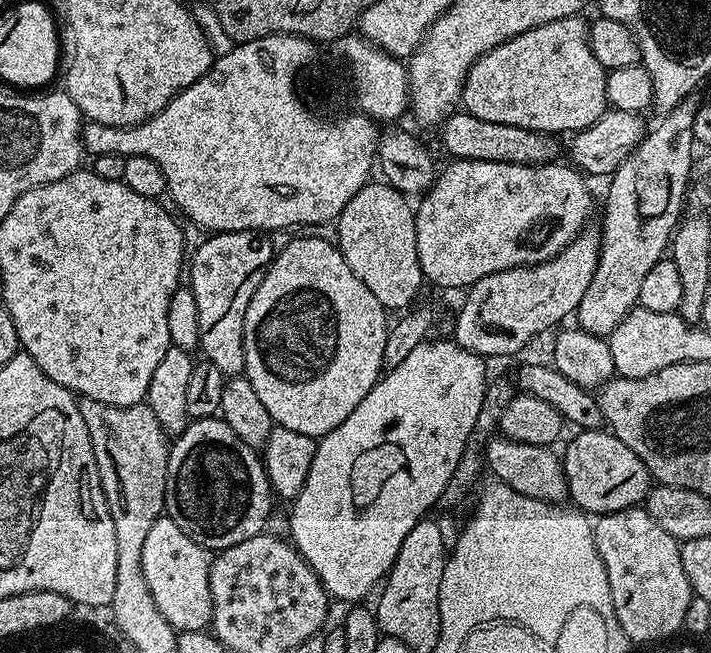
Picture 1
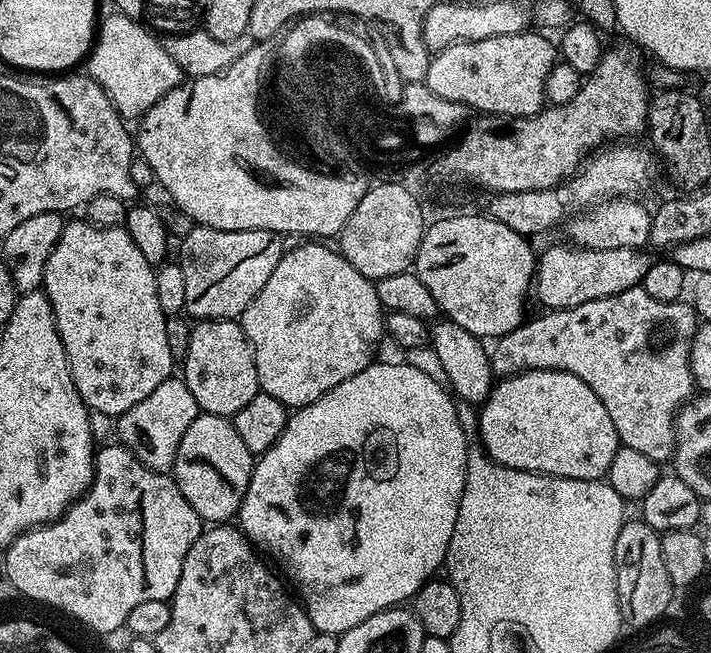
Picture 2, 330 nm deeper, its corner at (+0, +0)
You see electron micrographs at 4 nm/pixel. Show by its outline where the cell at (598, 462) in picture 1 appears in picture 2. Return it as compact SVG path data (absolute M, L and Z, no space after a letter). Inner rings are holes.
M530 370L519 372L513 376L497 379L492 385L492 393L479 405L480 412L480 440L479 447L483 448L484 455L490 457L507 468L517 468L523 472L542 472L546 476L561 476L562 478L578 478L579 480L603 480L610 470L610 462L614 462L614 454L622 447L618 438L618 430L614 430L614 422L610 422L610 414L606 414L606 406L602 406L602 398L582 382L582 378L574 378L574 374L562 370Z

